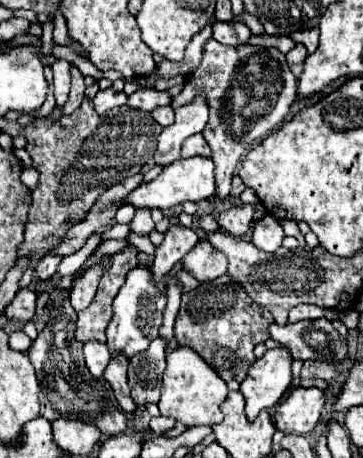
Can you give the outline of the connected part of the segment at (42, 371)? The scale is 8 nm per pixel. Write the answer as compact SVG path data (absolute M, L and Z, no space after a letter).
M72 275L60 279L60 283L48 293L50 297L50 315L46 329L42 335L32 343L28 349L30 363L36 369L36 379L40 385L40 413L48 421L56 419L80 419L90 425L96 425L102 435L112 437L126 431L126 415L122 415L122 409L118 407L112 389L106 383L96 383L90 371L86 369L84 357L82 357L82 343L74 339L76 329L76 311L72 309L68 295L60 293L58 289L68 289L72 283Z

